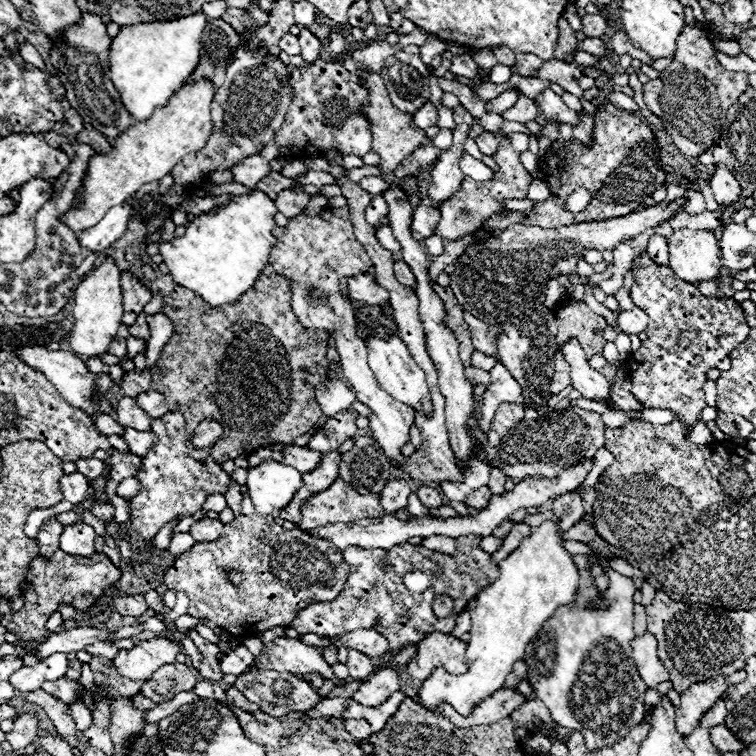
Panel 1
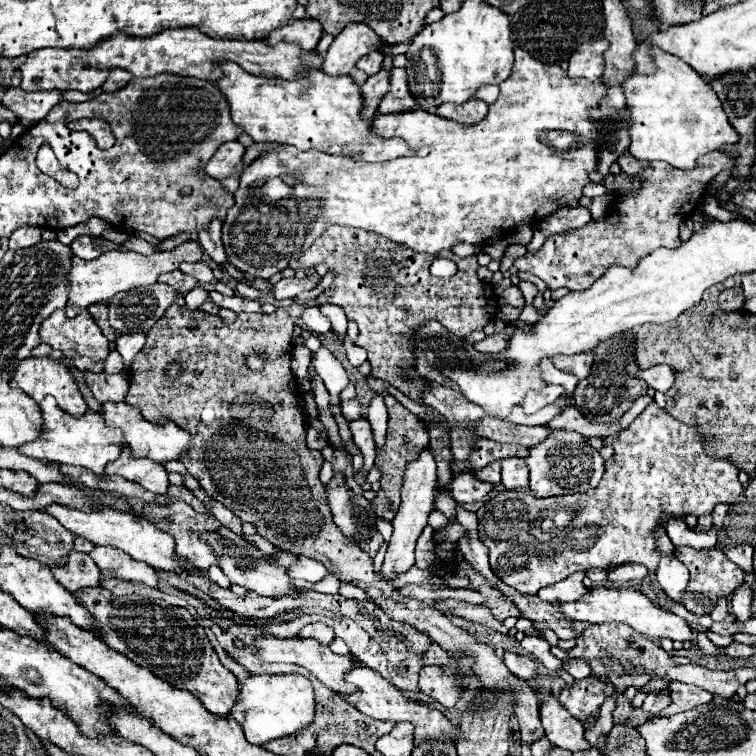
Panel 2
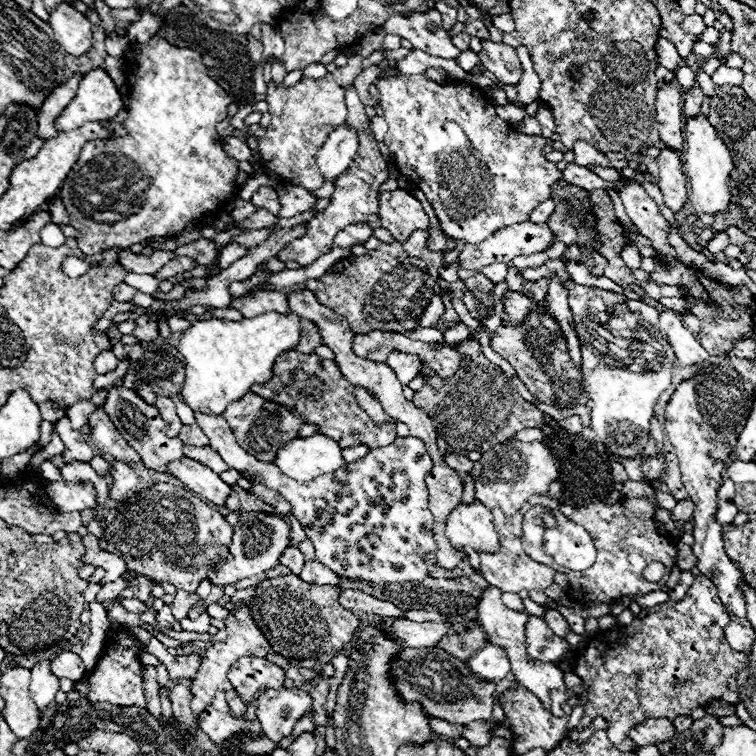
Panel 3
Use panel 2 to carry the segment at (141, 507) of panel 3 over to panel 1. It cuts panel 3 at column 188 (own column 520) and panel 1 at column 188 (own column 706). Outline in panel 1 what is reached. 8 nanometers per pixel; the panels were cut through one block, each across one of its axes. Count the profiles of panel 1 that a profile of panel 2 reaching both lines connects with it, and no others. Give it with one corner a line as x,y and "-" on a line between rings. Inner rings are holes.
164,414
164,418
158,418
152,422
152,432
158,436
158,444
148,452
148,456
142,460
142,468
138,472
138,480
142,484
140,492
130,500
132,502
132,514
130,514
130,528
134,534
138,534
138,540
152,538
156,532
170,522
176,516
194,516
202,510
202,504
212,494
226,496
230,488
230,474
224,472
212,458
206,458
206,462
196,462
192,456
188,456
188,434
184,426
182,414

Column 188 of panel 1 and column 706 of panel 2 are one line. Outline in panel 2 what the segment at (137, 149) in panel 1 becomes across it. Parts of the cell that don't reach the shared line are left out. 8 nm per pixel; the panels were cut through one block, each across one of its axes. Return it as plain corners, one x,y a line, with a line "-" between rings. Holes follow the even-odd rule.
650,48
656,62
656,74
632,74
622,82
630,116
630,154
638,160
660,160
680,170
692,170
696,160
724,144
738,142
738,134
730,126
722,102
706,80
680,58

